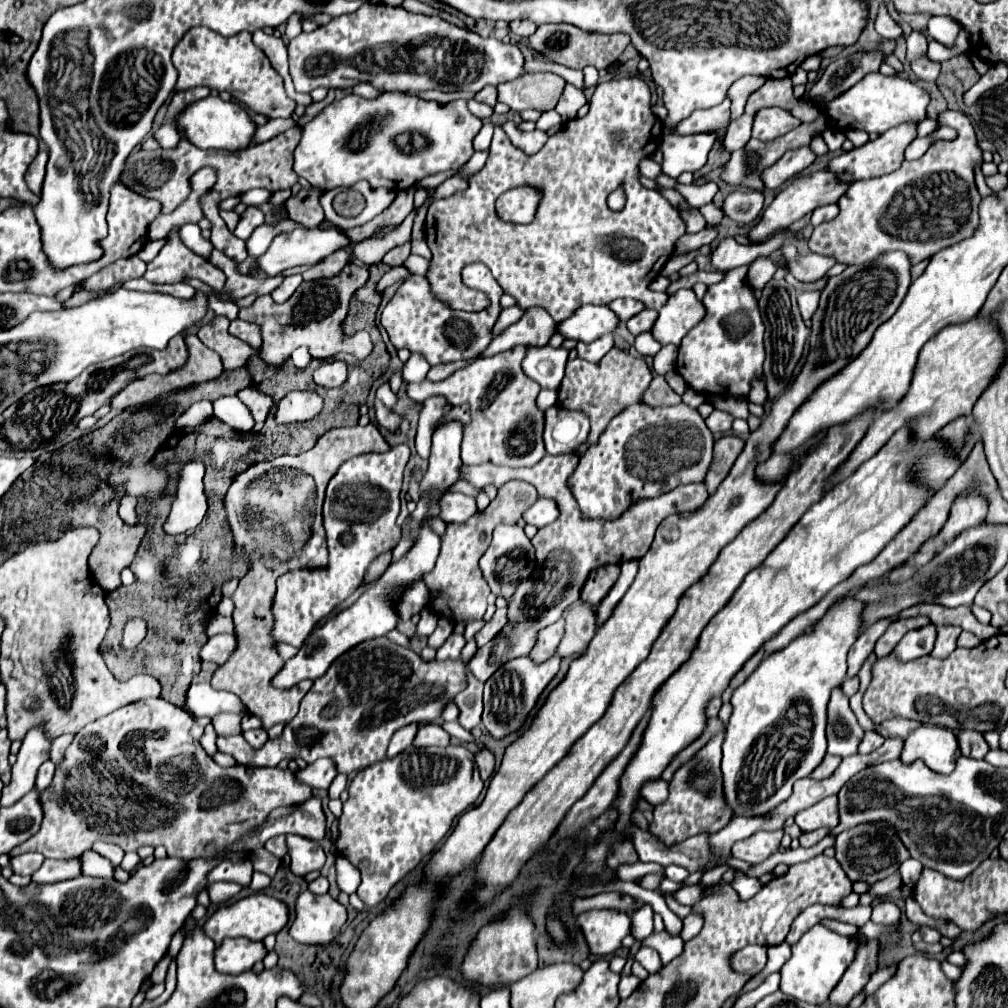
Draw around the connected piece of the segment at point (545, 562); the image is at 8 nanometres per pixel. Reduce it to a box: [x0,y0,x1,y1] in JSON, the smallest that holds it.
[461,454,709,682]

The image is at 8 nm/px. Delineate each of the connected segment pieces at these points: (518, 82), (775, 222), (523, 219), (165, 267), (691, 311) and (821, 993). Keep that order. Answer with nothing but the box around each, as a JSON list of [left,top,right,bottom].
[[497,74,565,112],[751,170,851,240],[495,186,543,224],[145,228,225,292],[651,290,703,344],[781,924,857,1004]]

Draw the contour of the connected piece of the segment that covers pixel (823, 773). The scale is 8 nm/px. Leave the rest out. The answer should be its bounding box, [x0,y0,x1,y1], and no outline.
[811,754,841,780]

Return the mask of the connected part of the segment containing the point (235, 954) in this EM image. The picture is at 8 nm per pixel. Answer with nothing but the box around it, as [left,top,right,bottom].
[215,938,267,974]

